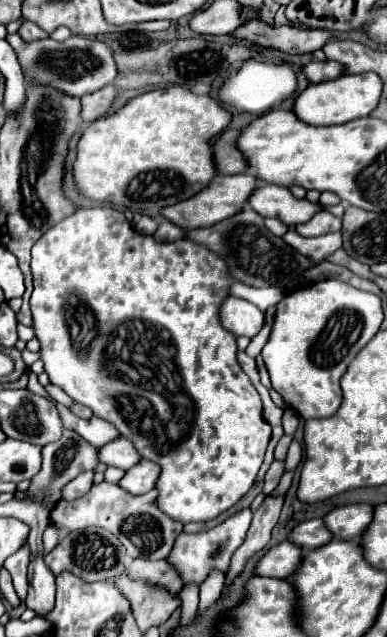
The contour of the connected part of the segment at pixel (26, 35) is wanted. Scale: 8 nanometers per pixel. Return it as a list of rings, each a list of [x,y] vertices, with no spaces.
[[[23,19],[21,27],[19,27],[19,35],[21,35],[23,39],[27,39],[27,41],[31,41],[31,39],[43,39],[43,37],[47,37],[47,33],[45,33],[41,27],[37,27],[35,23],[31,23],[31,21],[27,21],[27,19]]]

